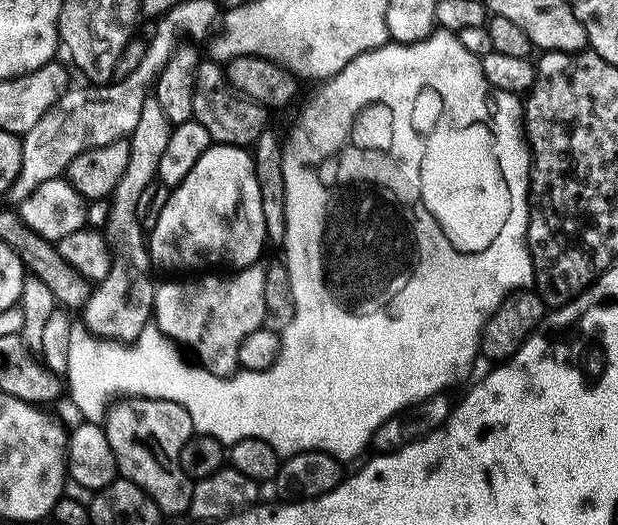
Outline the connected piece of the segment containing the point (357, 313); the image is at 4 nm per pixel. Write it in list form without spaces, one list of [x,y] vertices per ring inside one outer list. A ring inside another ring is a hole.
[[[438,28],[424,40],[412,44],[387,41],[385,46],[356,56],[356,60],[340,68],[336,76],[325,79],[319,86],[322,87],[299,112],[282,147],[286,201],[284,265],[292,284],[294,315],[280,332],[282,343],[277,360],[266,370],[239,369],[223,376],[213,374],[205,366],[191,361],[178,343],[173,342],[157,324],[147,324],[129,344],[98,338],[84,324],[74,324],[69,337],[64,382],[68,387],[68,398],[70,394],[75,408],[82,413],[81,417],[85,421],[101,423],[111,400],[118,395],[168,400],[180,404],[180,408],[188,412],[197,433],[212,436],[223,444],[255,438],[264,440],[279,456],[319,450],[346,464],[349,458],[356,457],[362,449],[370,446],[371,436],[376,428],[380,428],[380,424],[384,424],[384,420],[395,417],[410,406],[417,406],[419,402],[426,402],[432,396],[449,391],[449,386],[464,381],[466,373],[474,366],[474,357],[479,357],[482,330],[496,308],[500,308],[503,300],[514,291],[534,286],[534,261],[530,255],[530,245],[526,243],[526,233],[530,227],[531,157],[524,118],[519,107],[518,110],[514,107],[516,96],[512,92],[491,88],[484,76],[481,57],[468,52],[468,48],[460,44],[457,33]],[[454,97],[462,98],[462,106],[454,102]]]

